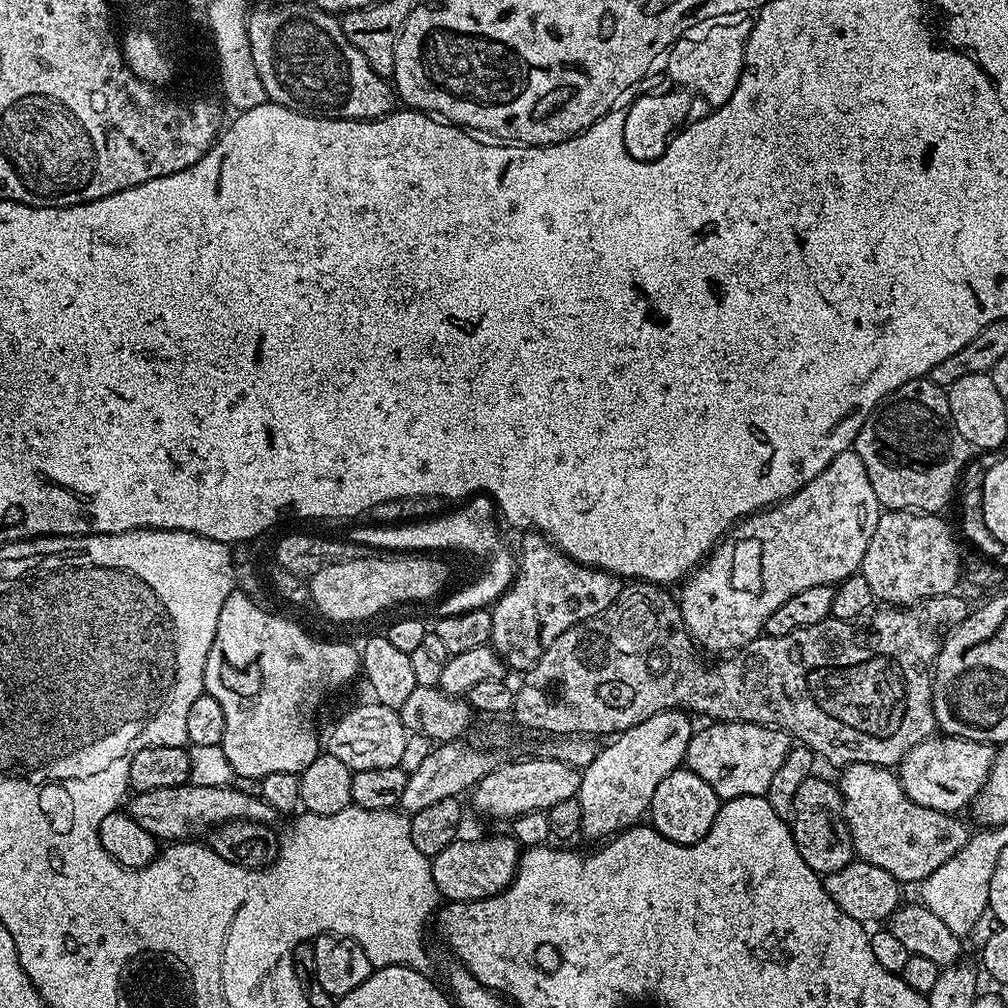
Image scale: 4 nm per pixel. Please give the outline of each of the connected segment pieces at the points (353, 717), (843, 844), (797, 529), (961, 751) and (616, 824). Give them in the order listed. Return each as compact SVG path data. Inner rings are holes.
M369 702L345 714L329 736L326 752L351 768L353 773L376 770L378 767L399 765L408 752L408 739L410 733L400 721L397 709Z
M819 775L807 776L798 786L792 798L792 815L790 827L796 852L802 854L804 867L813 874L827 874L834 870L840 870L842 866L852 863L854 853L851 840L836 833L836 824L832 821L832 800L834 804L834 792L828 789L824 780L819 780Z
M855 450L838 454L818 478L806 482L779 503L743 517L724 533L707 559L691 573L692 581L678 592L680 613L688 633L701 649L720 652L716 654L732 654L747 648L751 640L761 635L766 618L782 602L794 598L794 594L802 594L802 590L810 590L810 586L835 586L860 572L860 563L864 561L870 538L874 538L874 526L878 526L881 511L878 494L870 486L862 458L858 458Z
M944 736L923 740L918 746L914 746L904 759L898 764L898 777L904 793L909 796L918 806L933 808L939 812L949 814L959 813L959 808L964 809L975 799L980 792L981 786L988 778L988 771L992 768L994 748L991 744L979 744L973 740L963 740L957 736Z
M683 710L659 712L638 726L627 728L615 737L609 748L601 747L594 762L583 769L578 799L582 806L582 832L588 836L612 838L631 828L640 815L652 807L658 782L684 764L684 755L694 731L689 713Z

